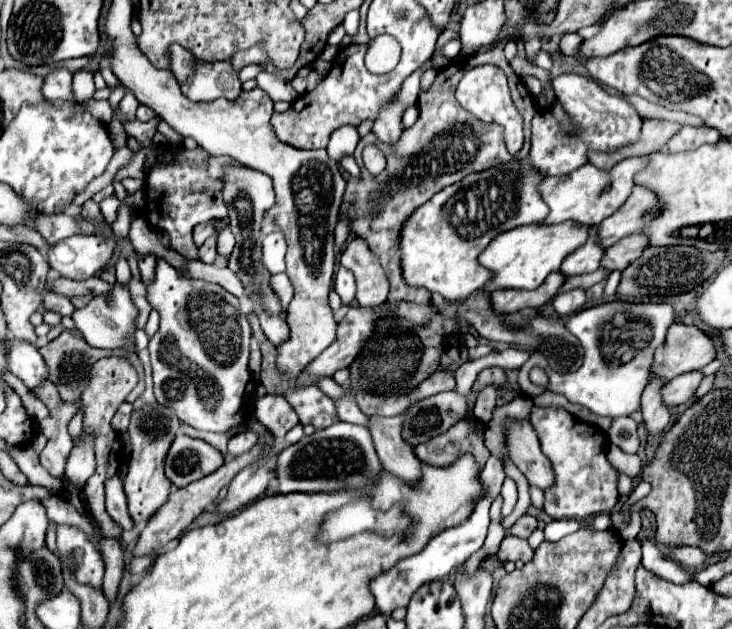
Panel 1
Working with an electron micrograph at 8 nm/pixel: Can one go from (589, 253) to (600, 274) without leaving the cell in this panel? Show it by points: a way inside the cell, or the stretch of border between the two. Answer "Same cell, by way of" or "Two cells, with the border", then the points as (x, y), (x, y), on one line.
Two cells, with the border (566, 278), (594, 273), (595, 271), (597, 271), (597, 269), (600, 268)

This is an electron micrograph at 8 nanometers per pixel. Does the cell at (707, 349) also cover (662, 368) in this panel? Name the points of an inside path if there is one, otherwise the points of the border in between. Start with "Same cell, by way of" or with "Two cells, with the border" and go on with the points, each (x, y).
Same cell, by way of (685, 363)

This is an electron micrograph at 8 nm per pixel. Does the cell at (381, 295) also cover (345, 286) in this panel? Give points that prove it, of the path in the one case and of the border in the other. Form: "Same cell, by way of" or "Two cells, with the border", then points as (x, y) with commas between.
Two cells, with the border (340, 266), (346, 267), (347, 269), (350, 269), (350, 272), (353, 272), (354, 280), (356, 281), (356, 300)

